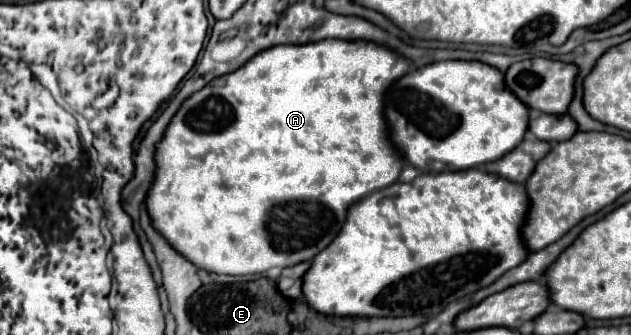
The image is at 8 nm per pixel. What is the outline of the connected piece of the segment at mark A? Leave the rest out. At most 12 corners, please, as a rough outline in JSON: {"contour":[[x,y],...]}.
{"contour":[[381,43],[281,45],[183,103],[155,229],[313,259],[405,161]]}

